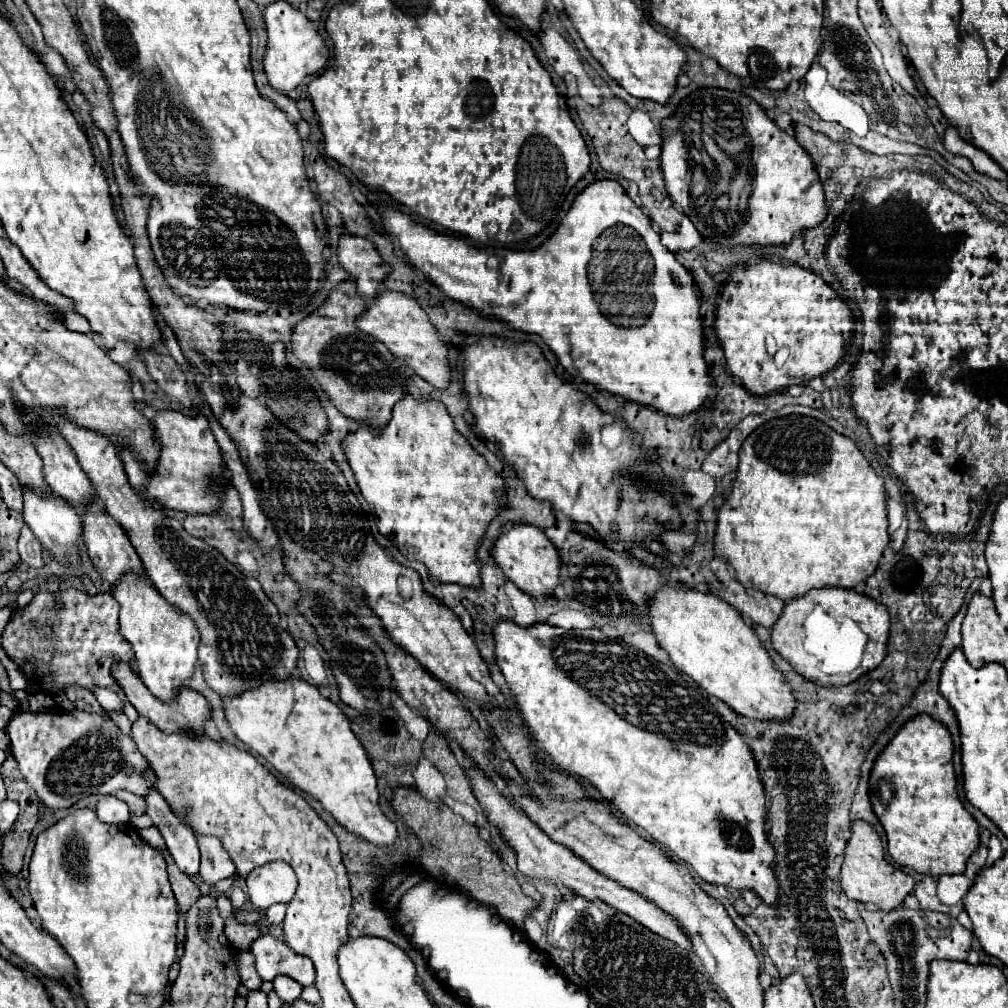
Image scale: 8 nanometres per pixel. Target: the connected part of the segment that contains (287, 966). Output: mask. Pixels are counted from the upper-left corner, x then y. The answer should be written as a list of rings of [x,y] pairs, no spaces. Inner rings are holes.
[[[265,934],[253,942],[251,952],[255,954],[257,972],[263,980],[271,982],[275,976],[283,974],[297,980],[301,986],[315,984],[315,968],[311,960],[287,948],[281,938]]]

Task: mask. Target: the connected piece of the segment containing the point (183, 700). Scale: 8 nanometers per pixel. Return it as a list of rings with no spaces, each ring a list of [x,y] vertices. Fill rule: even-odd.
[[[115,664],[115,680],[117,684],[121,686],[121,690],[125,692],[127,700],[135,706],[135,710],[141,714],[141,716],[147,716],[157,728],[161,728],[163,732],[177,732],[179,728],[197,728],[197,730],[203,730],[203,722],[207,718],[211,718],[211,710],[209,710],[209,704],[207,700],[191,690],[191,688],[183,688],[183,692],[179,692],[179,700],[171,700],[171,704],[163,704],[163,700],[155,700],[155,696],[151,696],[151,692],[147,692],[147,686],[143,684],[143,680],[139,680],[139,674],[133,670],[133,668],[127,668],[127,664]]]

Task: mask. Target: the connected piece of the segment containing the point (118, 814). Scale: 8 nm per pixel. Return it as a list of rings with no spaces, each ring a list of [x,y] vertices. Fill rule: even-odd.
[[[101,796],[97,802],[97,816],[101,822],[107,824],[119,824],[119,822],[129,822],[129,808],[123,800],[115,796]]]

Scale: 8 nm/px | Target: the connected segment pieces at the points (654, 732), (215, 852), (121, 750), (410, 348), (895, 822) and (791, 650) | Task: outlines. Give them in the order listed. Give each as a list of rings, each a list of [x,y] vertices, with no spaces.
[[[501,620],[501,622],[497,622],[493,636],[495,636],[495,644],[497,644],[497,648],[495,648],[497,666],[503,672],[509,688],[515,694],[515,702],[519,706],[521,716],[525,718],[531,734],[535,736],[537,754],[549,756],[567,774],[581,776],[581,778],[589,780],[605,800],[609,800],[617,810],[623,812],[623,816],[629,822],[643,828],[659,844],[669,848],[677,858],[687,862],[705,882],[725,886],[725,888],[735,888],[741,892],[751,890],[763,902],[767,902],[767,906],[777,904],[779,884],[773,874],[775,850],[771,848],[771,842],[767,840],[767,832],[765,832],[767,806],[765,806],[765,792],[763,792],[763,784],[761,784],[761,778],[757,772],[757,764],[755,764],[751,750],[747,748],[743,736],[739,732],[735,732],[735,728],[727,720],[723,720],[723,716],[715,708],[711,696],[703,688],[699,688],[689,676],[685,676],[677,668],[663,664],[663,662],[657,662],[655,658],[633,648],[631,644],[625,644],[619,638],[609,638],[601,630],[595,630],[595,628],[565,630],[565,628],[549,626],[549,624],[535,624],[529,628],[521,628],[511,620]]]
[[[197,836],[197,844],[201,848],[201,878],[207,884],[217,884],[219,880],[235,876],[235,864],[231,856],[225,852],[223,844],[215,836]]]
[[[45,710],[39,714],[15,712],[5,730],[11,738],[11,754],[17,760],[19,770],[23,772],[27,784],[35,788],[39,800],[47,808],[69,808],[77,800],[87,798],[91,794],[115,794],[121,788],[137,796],[147,796],[147,792],[155,788],[155,772],[151,772],[151,766],[147,764],[147,760],[143,760],[143,754],[137,750],[135,740],[131,740],[129,734],[121,734],[117,724],[113,720],[103,718],[101,714],[83,710],[73,712]]]
[[[379,292],[377,298],[371,300],[369,308],[363,316],[355,320],[357,328],[377,340],[381,340],[393,356],[403,360],[409,368],[417,372],[423,380],[433,384],[439,390],[445,390],[451,382],[451,366],[447,356],[447,342],[439,336],[435,326],[431,324],[425,310],[417,304],[415,298],[401,292]]]
[[[921,714],[909,720],[889,742],[889,746],[879,754],[873,772],[871,772],[871,804],[887,832],[887,850],[899,866],[907,866],[915,872],[929,876],[943,874],[963,874],[969,856],[979,846],[979,824],[965,810],[957,794],[957,774],[953,768],[953,738],[947,732],[945,724],[933,720],[927,714]]]
[[[815,588],[805,596],[787,602],[785,612],[779,616],[779,620],[771,630],[773,648],[785,660],[789,660],[789,664],[803,678],[819,686],[847,686],[859,680],[859,676],[875,670],[885,656],[887,636],[889,636],[887,608],[865,594],[857,594],[855,590],[845,590],[845,588]]]

